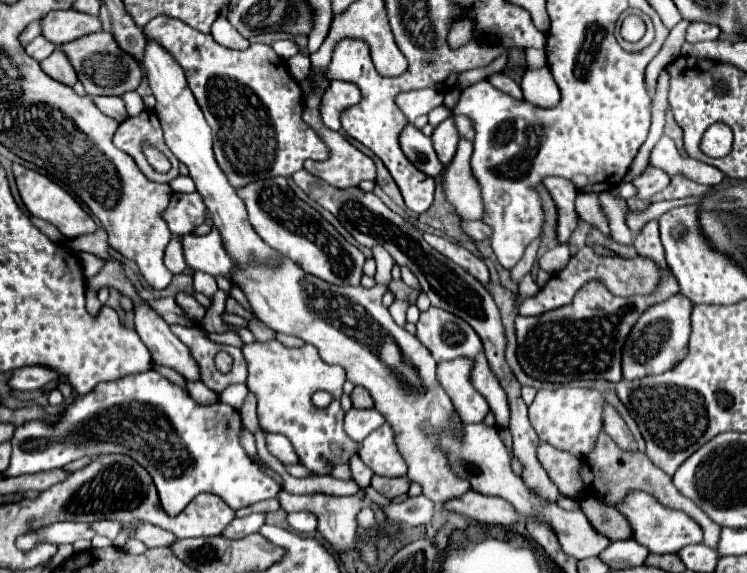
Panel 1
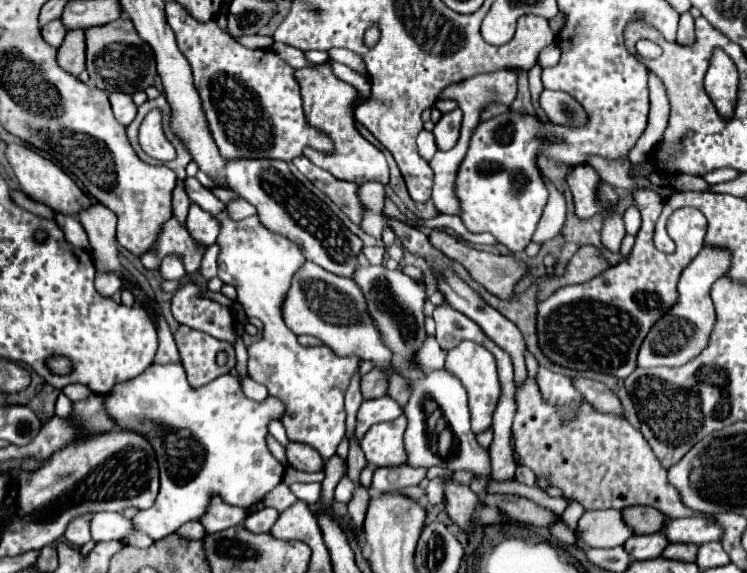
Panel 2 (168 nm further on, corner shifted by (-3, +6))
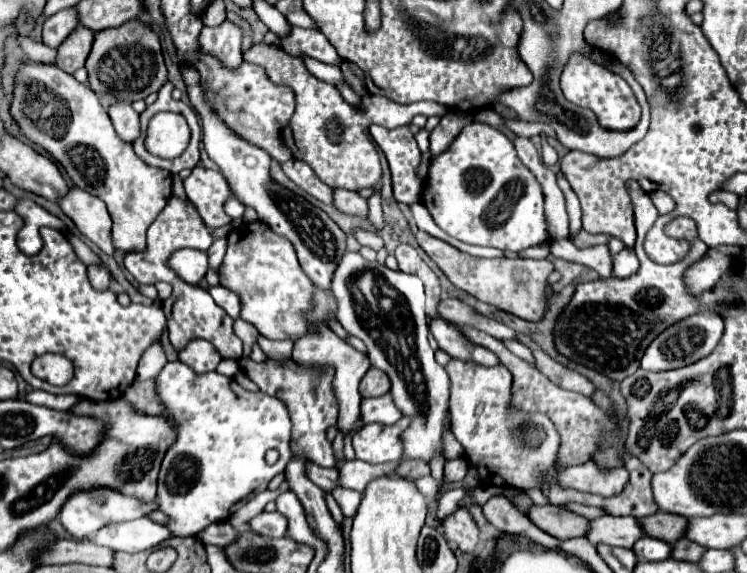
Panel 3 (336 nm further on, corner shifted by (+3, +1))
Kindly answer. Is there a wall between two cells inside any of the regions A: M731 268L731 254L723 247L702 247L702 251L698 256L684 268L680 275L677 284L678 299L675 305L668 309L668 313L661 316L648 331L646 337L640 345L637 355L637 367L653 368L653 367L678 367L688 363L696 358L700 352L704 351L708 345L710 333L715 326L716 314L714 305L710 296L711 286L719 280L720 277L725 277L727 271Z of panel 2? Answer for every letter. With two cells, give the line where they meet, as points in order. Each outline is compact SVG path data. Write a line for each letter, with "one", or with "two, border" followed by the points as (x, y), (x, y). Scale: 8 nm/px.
A: one

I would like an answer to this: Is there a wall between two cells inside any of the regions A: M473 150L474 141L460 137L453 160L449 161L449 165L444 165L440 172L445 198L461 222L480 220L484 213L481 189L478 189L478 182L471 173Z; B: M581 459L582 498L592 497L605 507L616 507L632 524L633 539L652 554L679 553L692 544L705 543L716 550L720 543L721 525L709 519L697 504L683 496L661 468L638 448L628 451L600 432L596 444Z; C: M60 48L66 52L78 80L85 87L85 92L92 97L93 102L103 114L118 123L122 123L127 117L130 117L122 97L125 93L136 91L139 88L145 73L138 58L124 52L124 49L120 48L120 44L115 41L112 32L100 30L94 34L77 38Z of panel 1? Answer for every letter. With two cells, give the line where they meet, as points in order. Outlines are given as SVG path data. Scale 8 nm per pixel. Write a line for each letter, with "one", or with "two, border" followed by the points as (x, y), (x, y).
A: one
B: two, border (616, 507), (632, 491), (649, 493), (667, 507), (688, 515), (703, 533), (703, 541)
C: two, border (92, 97), (94, 95), (117, 95), (121, 97)

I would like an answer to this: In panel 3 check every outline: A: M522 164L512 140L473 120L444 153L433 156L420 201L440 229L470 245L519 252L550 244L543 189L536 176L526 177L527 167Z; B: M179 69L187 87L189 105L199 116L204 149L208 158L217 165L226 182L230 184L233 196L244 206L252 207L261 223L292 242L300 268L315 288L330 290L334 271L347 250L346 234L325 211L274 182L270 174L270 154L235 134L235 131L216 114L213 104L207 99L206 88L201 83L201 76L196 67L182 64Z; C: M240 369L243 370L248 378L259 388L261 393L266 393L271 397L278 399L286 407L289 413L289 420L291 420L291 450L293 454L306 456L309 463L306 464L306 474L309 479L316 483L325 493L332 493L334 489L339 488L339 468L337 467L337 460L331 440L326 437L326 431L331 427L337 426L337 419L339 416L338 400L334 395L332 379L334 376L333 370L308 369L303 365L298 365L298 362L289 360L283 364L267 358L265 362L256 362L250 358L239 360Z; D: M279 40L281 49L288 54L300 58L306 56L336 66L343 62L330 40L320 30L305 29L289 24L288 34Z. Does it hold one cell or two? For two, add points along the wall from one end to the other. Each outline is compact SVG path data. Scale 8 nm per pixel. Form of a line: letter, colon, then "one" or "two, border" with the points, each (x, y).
A: one
B: one
C: two, border (309, 462), (325, 467), (336, 466)
D: one

